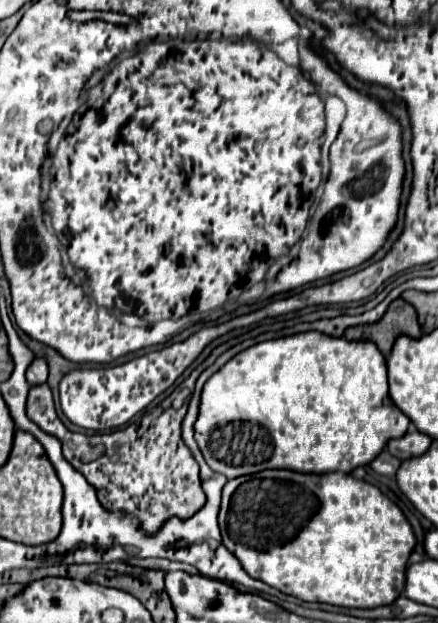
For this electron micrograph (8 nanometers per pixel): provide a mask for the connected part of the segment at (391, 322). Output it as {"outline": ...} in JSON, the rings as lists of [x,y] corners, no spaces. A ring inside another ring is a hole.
{"outline":[[[404,299],[392,301],[386,315],[378,323],[350,327],[344,337],[348,341],[372,341],[382,353],[390,355],[392,345],[400,335],[408,335],[414,339],[422,337],[422,331],[420,331],[418,319],[416,319],[416,311]]]}

